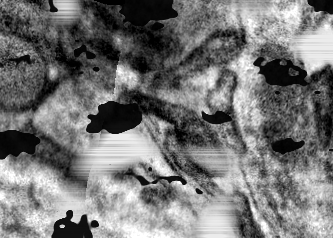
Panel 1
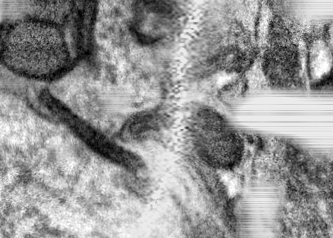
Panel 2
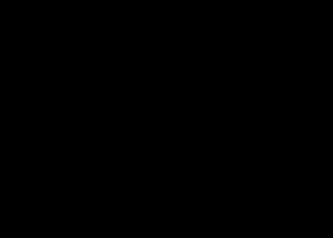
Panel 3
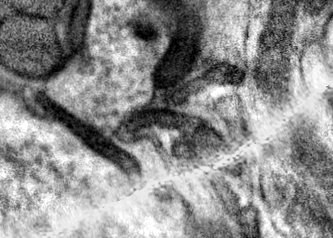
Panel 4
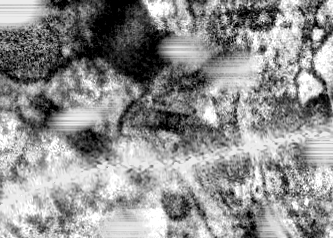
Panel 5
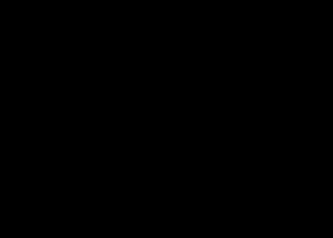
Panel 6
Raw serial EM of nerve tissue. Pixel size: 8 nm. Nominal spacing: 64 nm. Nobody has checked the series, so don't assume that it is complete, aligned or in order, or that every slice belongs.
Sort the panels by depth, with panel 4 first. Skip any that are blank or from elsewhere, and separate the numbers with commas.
4, 2, 1, 5

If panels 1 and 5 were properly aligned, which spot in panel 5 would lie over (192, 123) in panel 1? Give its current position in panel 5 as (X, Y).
(200, 130)

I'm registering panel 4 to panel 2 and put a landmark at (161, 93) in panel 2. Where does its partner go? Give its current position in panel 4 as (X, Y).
(151, 85)

